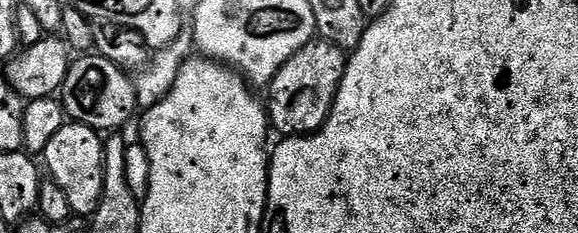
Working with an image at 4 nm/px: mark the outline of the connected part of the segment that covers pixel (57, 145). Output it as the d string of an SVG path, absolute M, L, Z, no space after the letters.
M72 121L66 122L65 126L59 129L59 133L55 133L51 141L47 141L47 149L43 152L43 167L48 178L53 179L55 185L59 185L59 189L63 189L74 216L93 216L95 209L99 209L105 180L105 144L94 127Z

